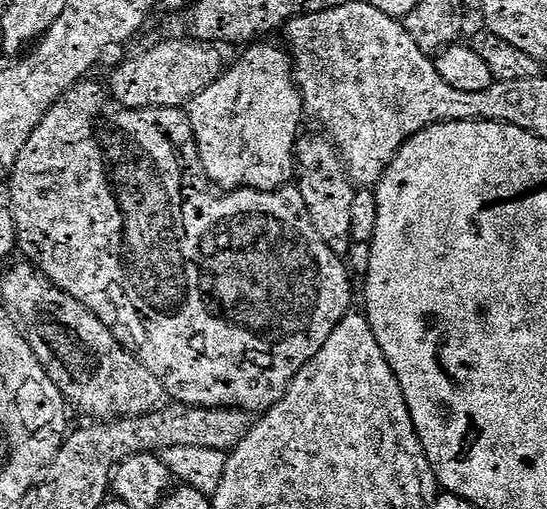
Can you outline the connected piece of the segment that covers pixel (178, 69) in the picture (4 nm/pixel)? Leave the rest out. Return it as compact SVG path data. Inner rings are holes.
M177 37L132 55L111 72L108 89L114 101L130 110L147 110L153 106L182 108L222 75L224 63L217 45Z

